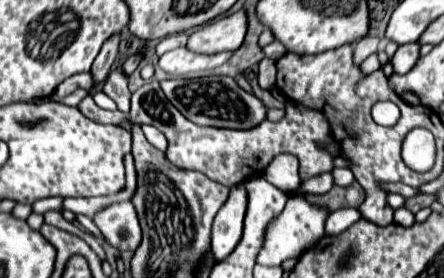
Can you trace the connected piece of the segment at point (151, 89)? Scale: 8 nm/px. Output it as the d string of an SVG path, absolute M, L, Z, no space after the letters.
M151 81L143 87L139 87L133 97L131 97L131 111L129 113L119 113L119 111L105 111L95 105L93 97L87 95L79 103L79 111L95 121L95 123L119 123L123 119L135 121L135 123L149 123L157 127L169 141L167 147L167 159L175 163L179 169L195 169L205 173L209 179L223 183L223 185L239 185L247 179L261 177L263 169L273 161L275 155L279 153L293 153L299 157L301 169L299 177L311 179L321 173L333 171L333 155L327 151L327 145L333 141L331 129L323 113L317 113L305 105L299 105L295 101L289 101L285 105L287 115L277 121L263 121L255 129L249 131L235 131L235 129L217 129L217 127L201 127L191 121L187 121L171 101L167 101L165 93L161 91L157 81Z

